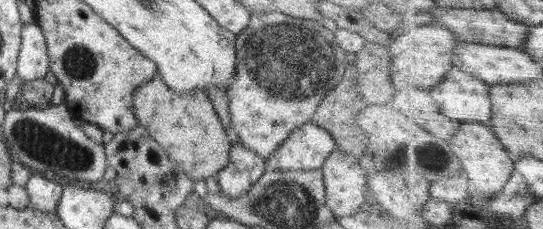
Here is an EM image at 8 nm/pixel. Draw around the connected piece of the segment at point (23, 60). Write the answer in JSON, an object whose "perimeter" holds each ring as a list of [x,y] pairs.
{"perimeter":[[[36,21],[23,24],[21,49],[16,67],[17,78],[22,82],[44,78],[50,67],[45,35]]]}

